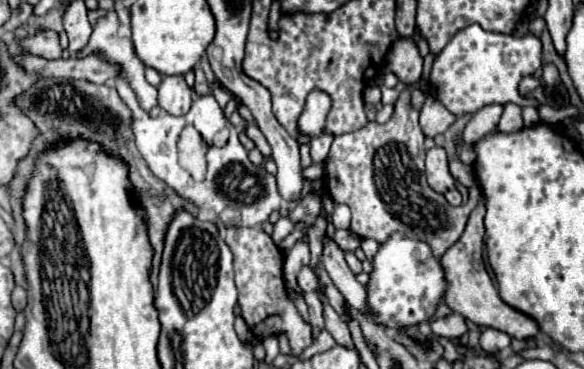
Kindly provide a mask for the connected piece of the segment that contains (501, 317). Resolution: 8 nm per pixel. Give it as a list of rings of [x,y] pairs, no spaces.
[[[481,197],[469,217],[469,223],[467,223],[461,239],[453,247],[449,247],[443,253],[443,257],[439,259],[445,279],[447,279],[447,289],[445,289],[443,301],[451,311],[461,313],[467,321],[473,321],[481,327],[493,327],[493,329],[499,329],[517,339],[533,337],[539,331],[537,323],[531,317],[527,317],[527,315],[519,313],[517,309],[509,307],[507,303],[503,303],[497,287],[493,285],[493,281],[485,269],[485,263],[483,263],[483,237],[485,237],[483,219],[485,219],[485,199]]]

